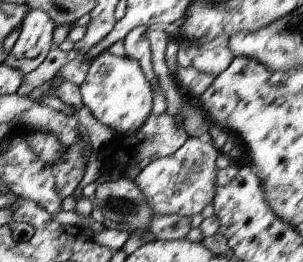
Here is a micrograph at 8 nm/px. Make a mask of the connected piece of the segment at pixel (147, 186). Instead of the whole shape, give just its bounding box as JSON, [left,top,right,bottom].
[134,133,221,217]

